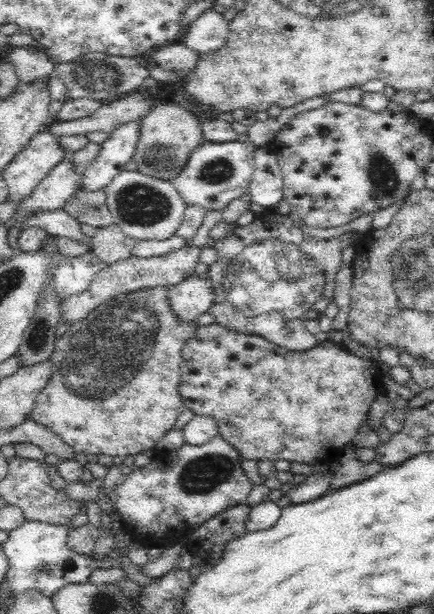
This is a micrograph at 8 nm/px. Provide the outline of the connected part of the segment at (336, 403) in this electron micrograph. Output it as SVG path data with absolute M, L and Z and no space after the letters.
M216 323L210 326L198 326L198 328L194 329L194 338L190 338L182 348L182 363L179 367L180 386L178 391L182 396L185 408L192 410L195 415L211 416L217 422L219 435L226 443L238 451L242 460L269 460L272 463L285 460L289 463L307 465L316 462L330 463L338 461L343 449L350 449L353 442L352 438L358 434L360 426L366 422L372 402L378 398L380 393L384 393L384 373L380 372L379 363L375 360L370 361L358 358L354 354L350 354L349 350L343 345L327 340L318 342L317 346L314 346L311 350L293 352L276 346L266 338L256 335L237 334Z

